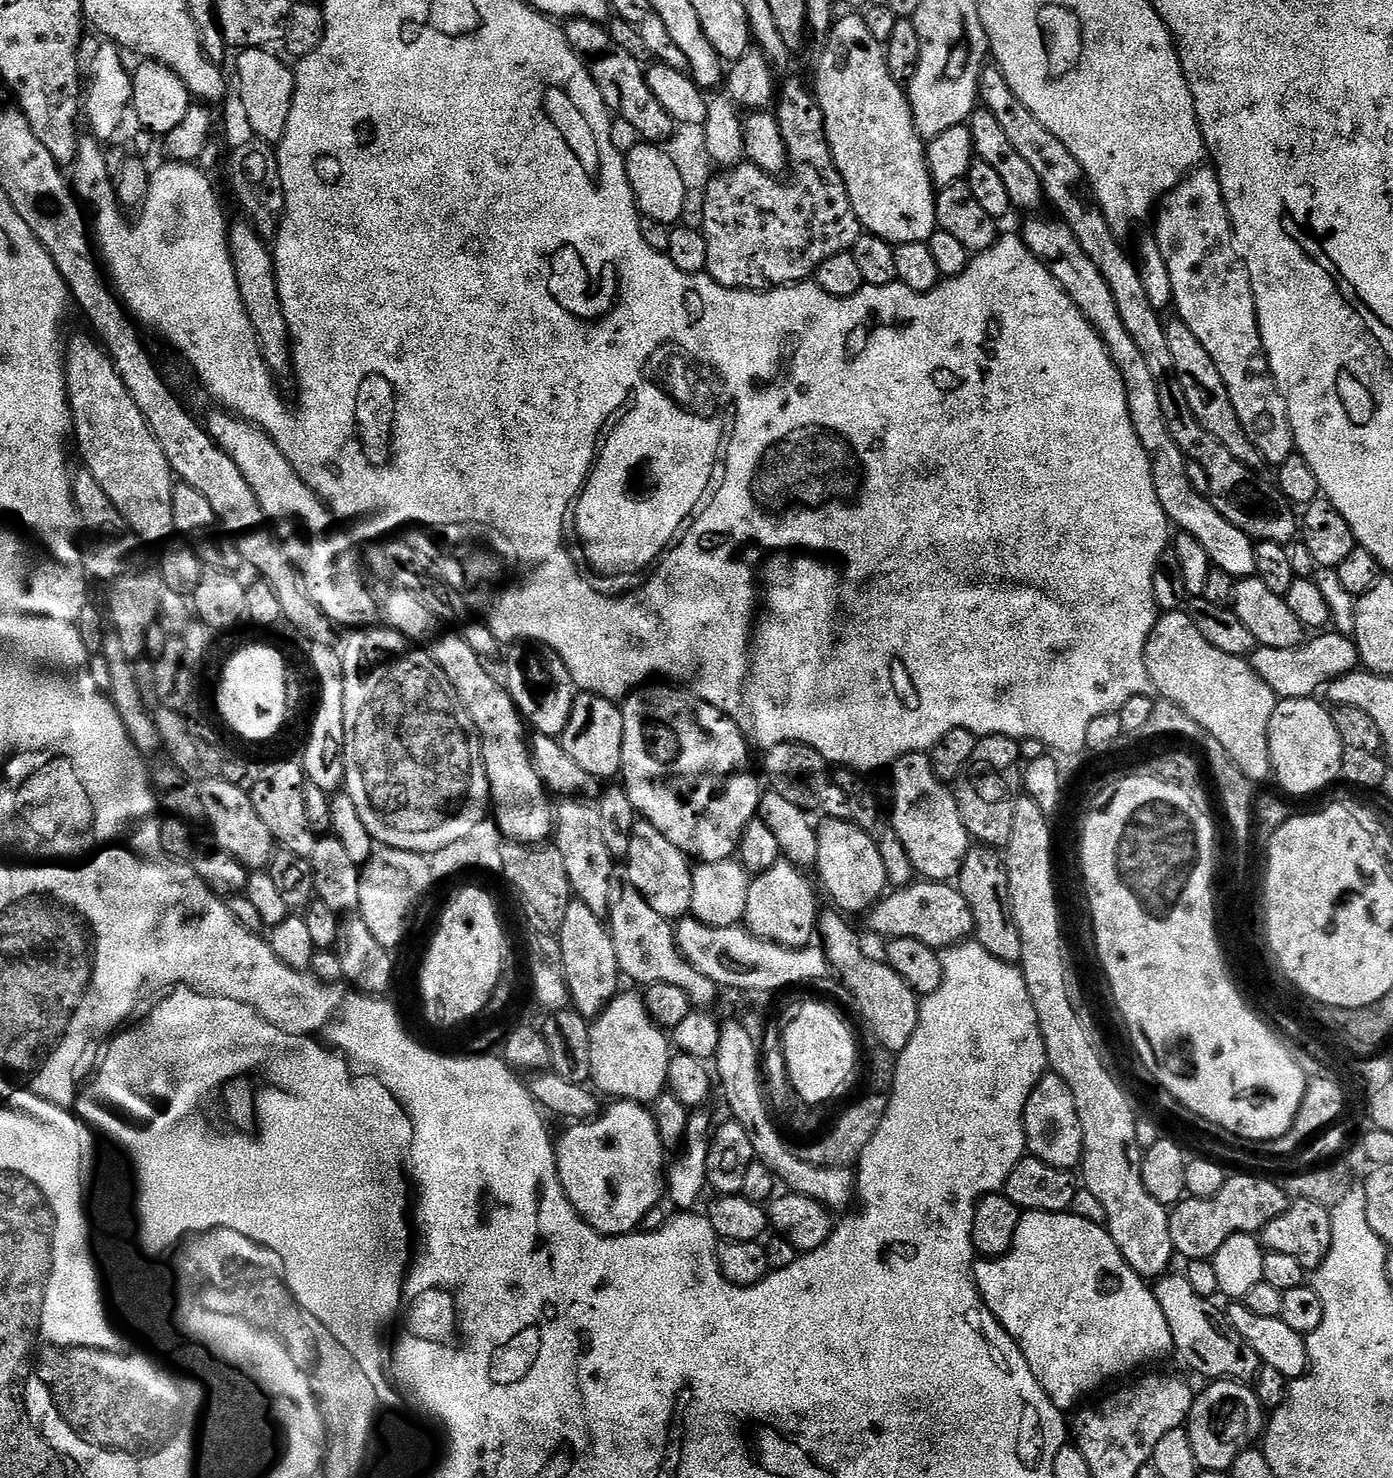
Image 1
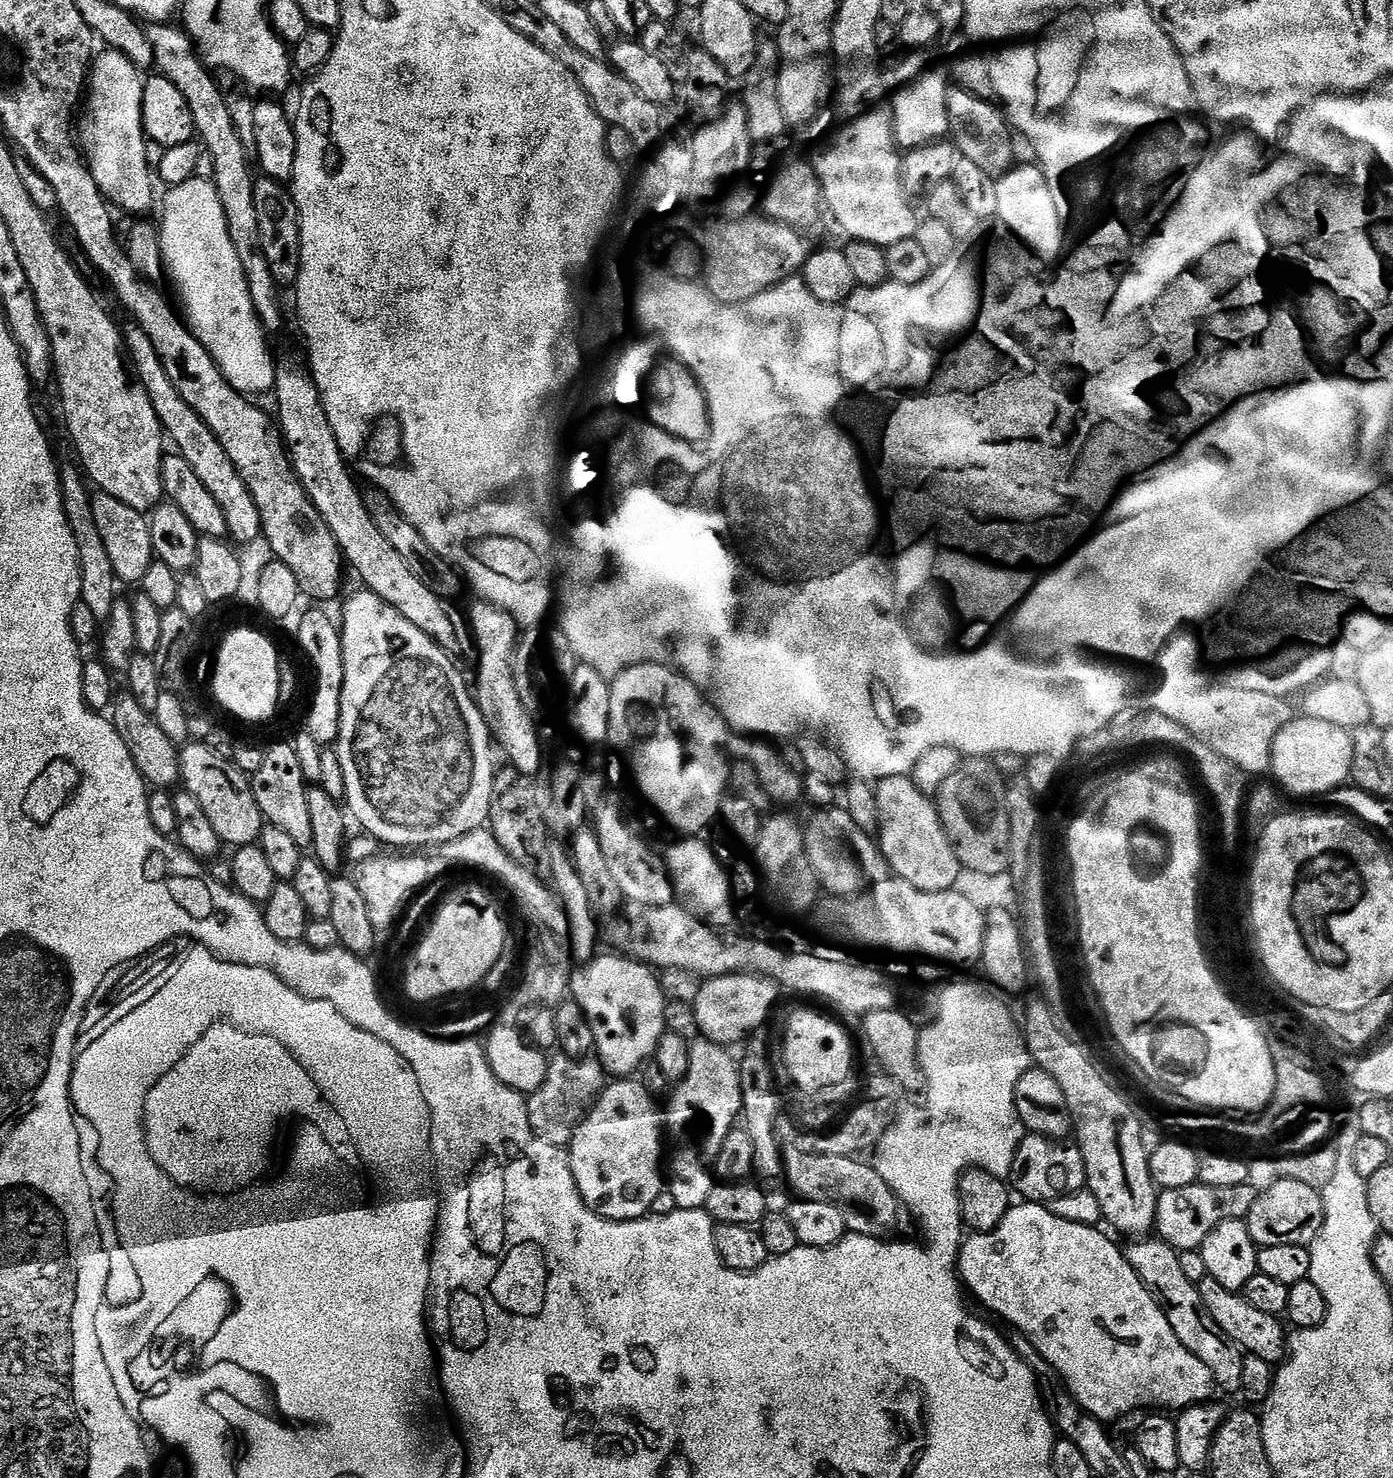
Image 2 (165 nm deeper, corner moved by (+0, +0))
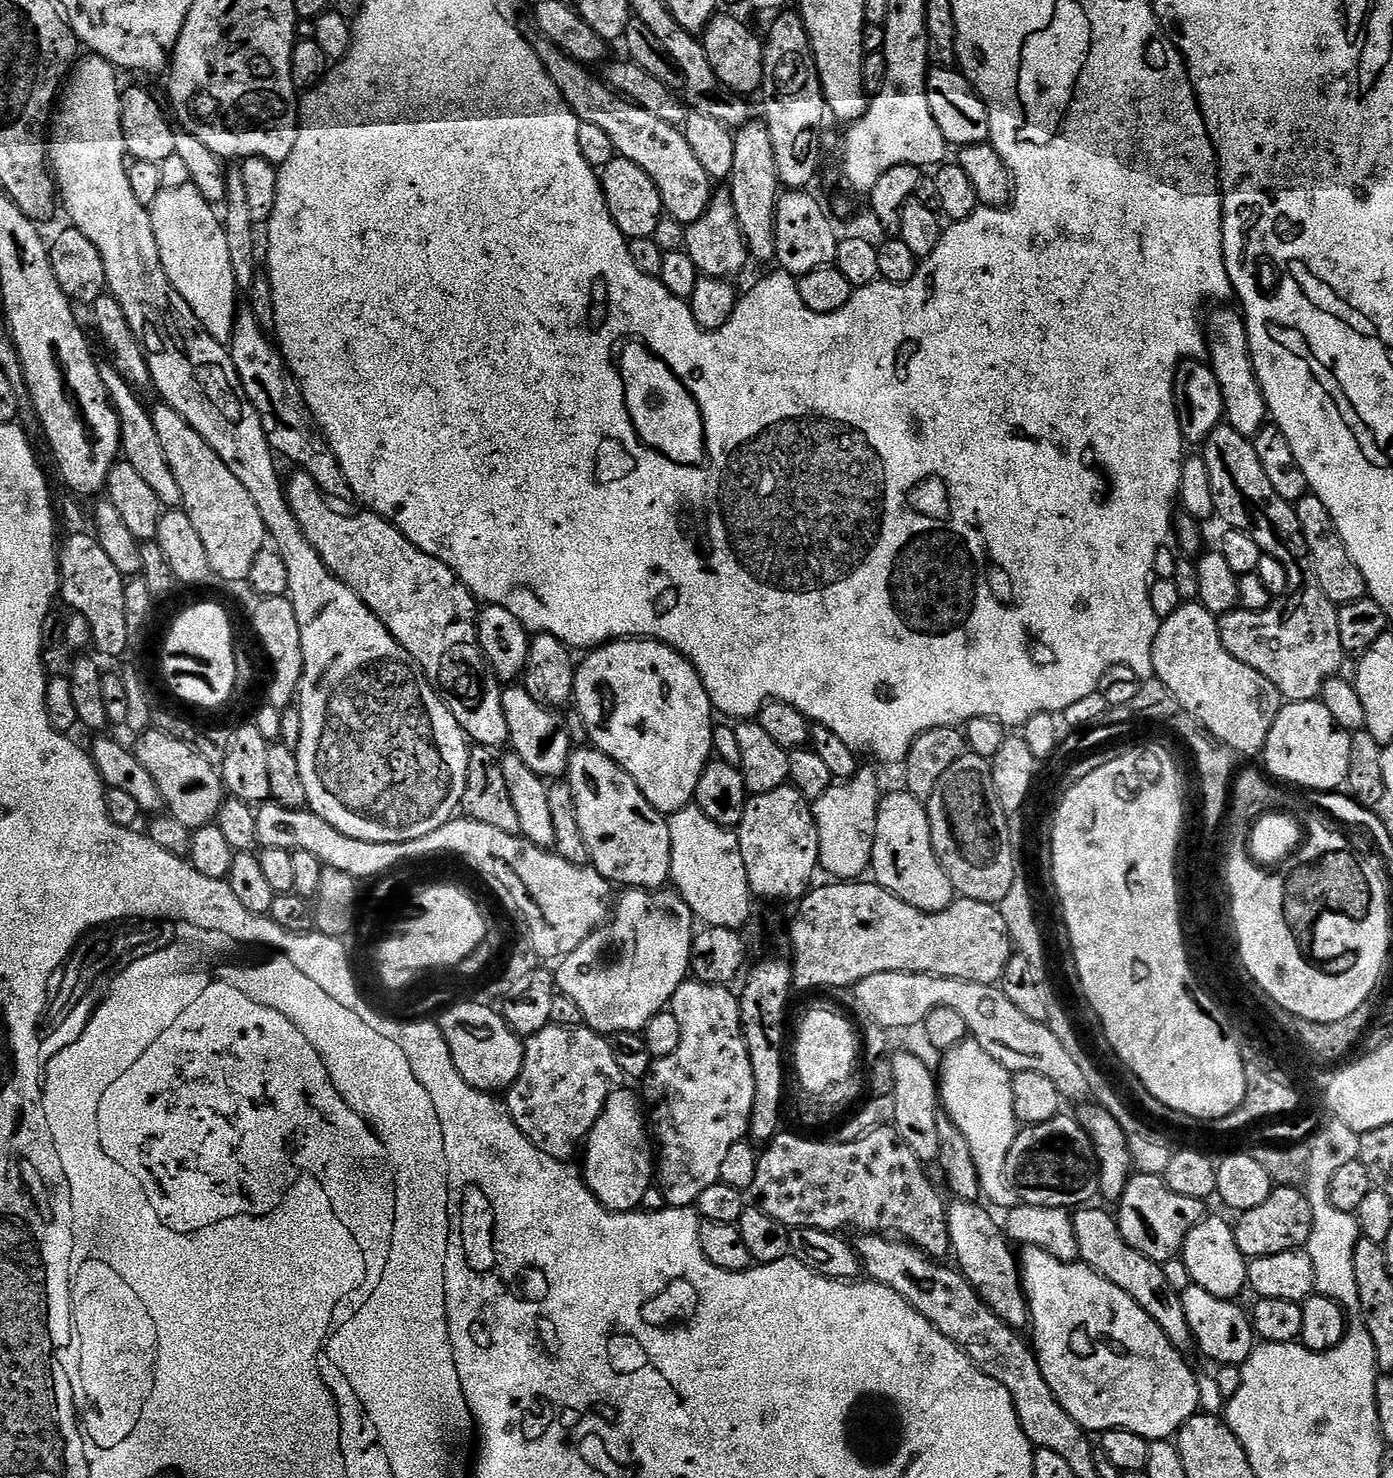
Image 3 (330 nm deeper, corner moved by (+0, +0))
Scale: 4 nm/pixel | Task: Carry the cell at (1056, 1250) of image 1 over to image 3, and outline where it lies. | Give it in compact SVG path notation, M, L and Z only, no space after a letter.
M1025 1247L1019 1253L1018 1263L1020 1282L1028 1300L1030 1344L1036 1353L1042 1378L1046 1378L1056 1401L1080 1428L1089 1434L1120 1429L1151 1442L1175 1437L1180 1427L1191 1416L1197 1415L1200 1384L1191 1366L1184 1361L1187 1360L1185 1353L1169 1342L1158 1322L1154 1322L1154 1318L1150 1318L1126 1290L1118 1290L1114 1282L1102 1278L1102 1274L1083 1262L1060 1261L1042 1248Z

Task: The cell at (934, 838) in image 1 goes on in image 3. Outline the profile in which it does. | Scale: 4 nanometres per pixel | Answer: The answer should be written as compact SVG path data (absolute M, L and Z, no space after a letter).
M899 790L883 797L878 810L876 837L870 869L875 883L883 886L902 902L923 912L941 912L952 905L954 893L946 870L938 862L930 838L930 818L927 807L908 791Z

